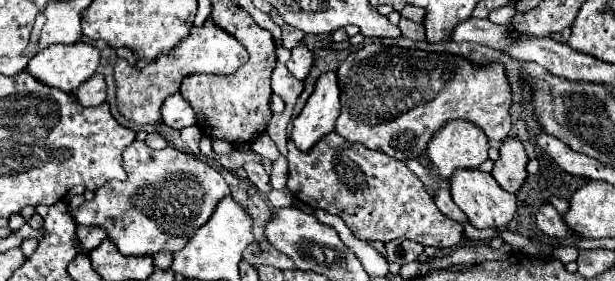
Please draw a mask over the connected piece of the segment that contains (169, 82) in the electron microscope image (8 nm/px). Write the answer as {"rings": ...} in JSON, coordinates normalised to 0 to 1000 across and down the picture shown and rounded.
{"rings":[[[338,68],[328,96],[312,96],[312,117],[280,174],[280,189],[260,196],[247,224],[231,246],[218,246],[205,210],[192,210],[185,238],[189,288],[189,374],[198,416],[224,438],[224,445],[254,445],[263,431],[260,381],[270,345],[293,324],[293,295],[309,260],[380,260],[390,231],[403,217],[403,181],[364,103],[351,96],[345,68]]]}

